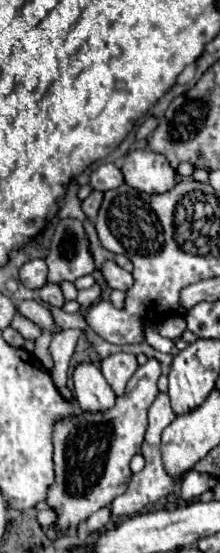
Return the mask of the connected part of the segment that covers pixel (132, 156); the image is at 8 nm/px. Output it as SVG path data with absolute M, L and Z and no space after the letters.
M134 149L124 157L124 163L120 165L120 171L124 175L124 183L146 193L164 193L168 187L174 185L174 169L164 159L164 155L146 151L146 149Z

